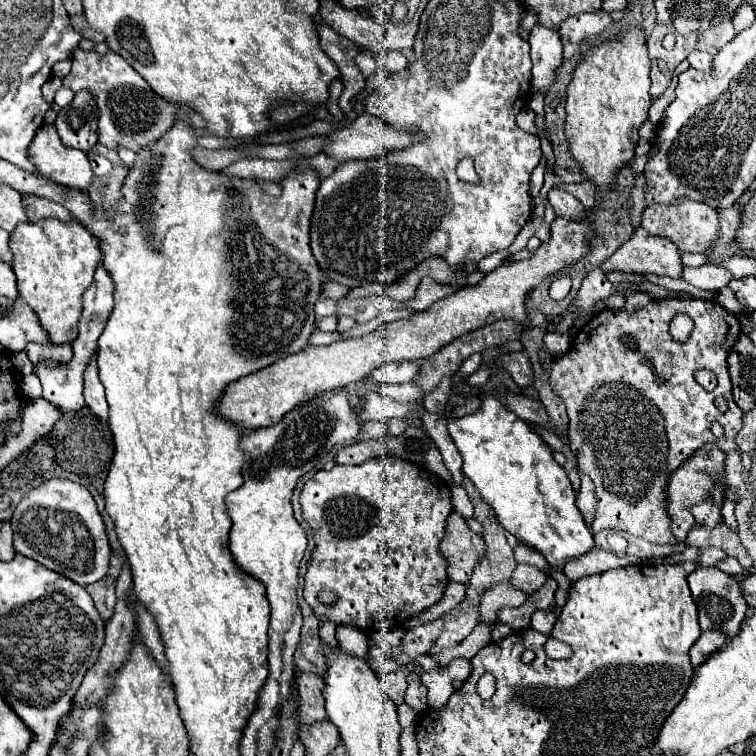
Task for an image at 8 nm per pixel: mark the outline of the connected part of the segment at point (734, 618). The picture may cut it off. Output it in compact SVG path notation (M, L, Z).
M710 566L710 568L696 568L688 576L688 584L692 590L692 598L698 604L698 618L700 618L700 628L718 628L726 636L734 636L740 630L742 620L746 618L746 608L748 604L744 602L744 596L740 594L740 586L736 586L736 580L722 570Z

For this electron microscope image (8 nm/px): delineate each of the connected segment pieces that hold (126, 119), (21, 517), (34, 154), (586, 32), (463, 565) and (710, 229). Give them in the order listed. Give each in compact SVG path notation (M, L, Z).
M74 50L72 56L72 72L64 78L64 86L68 86L74 92L80 92L88 88L98 102L100 108L100 122L98 122L98 136L100 144L108 146L110 150L116 150L118 146L140 150L142 146L148 146L156 142L172 124L178 112L176 104L170 104L168 100L160 98L148 82L116 52L98 54L98 52L84 52Z
M52 478L30 488L12 514L14 550L38 564L64 574L76 584L92 584L102 580L110 568L110 542L102 514L88 488L78 482Z
M42 124L36 132L28 148L28 160L46 178L84 192L94 178L86 152L64 146L52 124Z
M598 10L592 14L576 14L560 22L558 33L564 46L564 56L570 58L578 48L580 42L588 36L600 34L612 24L612 18L608 12Z
M452 512L446 524L446 536L440 542L440 550L448 560L448 576L452 582L466 584L480 556L484 554L484 540L474 534L462 514Z
M682 200L676 206L666 206L666 204L648 206L642 214L642 226L654 236L672 240L680 252L702 252L702 254L708 250L708 246L712 246L716 234L720 232L718 212L708 204L688 202L688 200Z

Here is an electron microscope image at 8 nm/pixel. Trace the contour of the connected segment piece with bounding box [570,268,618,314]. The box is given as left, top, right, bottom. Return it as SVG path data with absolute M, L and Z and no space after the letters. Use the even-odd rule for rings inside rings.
M594 268L586 274L586 278L582 280L582 286L580 286L580 292L578 296L572 300L574 308L570 310L584 310L588 314L594 314L594 302L602 300L602 298L608 298L616 292L618 288L614 288L608 278L606 278L606 272L600 270L600 268Z

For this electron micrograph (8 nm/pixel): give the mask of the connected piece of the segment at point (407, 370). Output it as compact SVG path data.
M388 362L380 368L376 368L370 378L374 384L404 384L410 382L418 374L416 362Z

